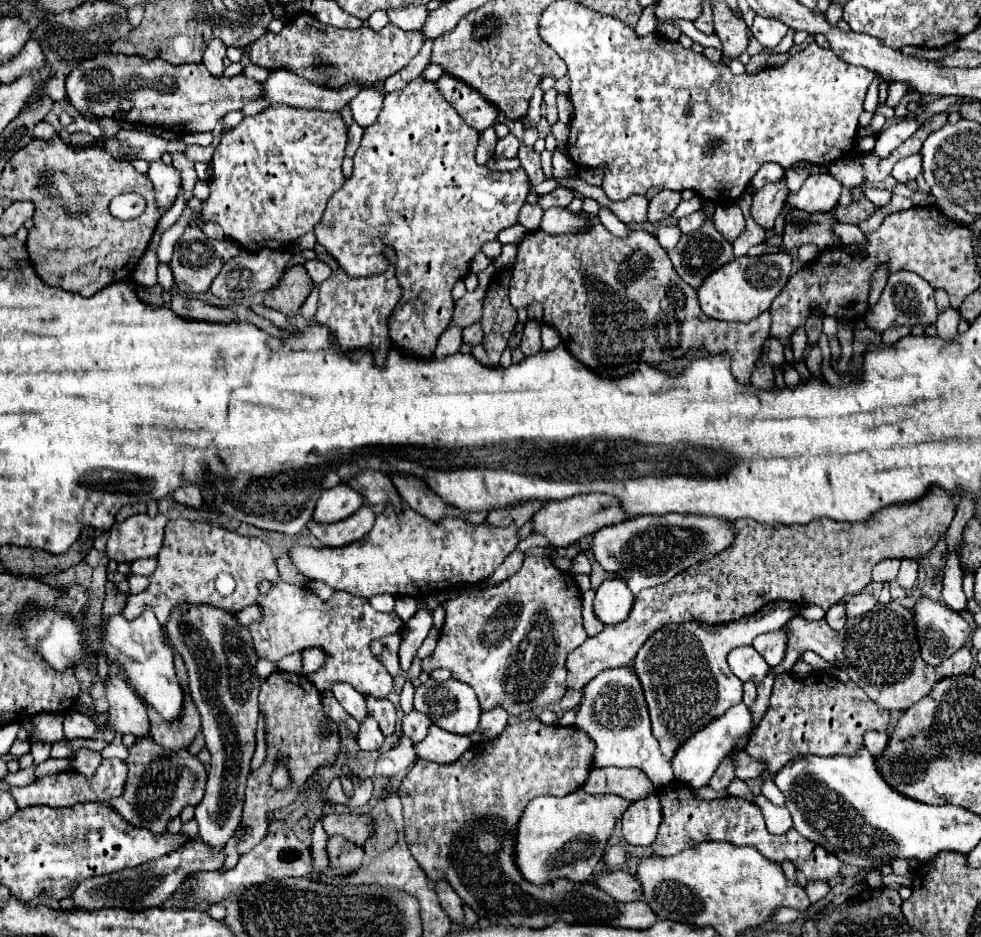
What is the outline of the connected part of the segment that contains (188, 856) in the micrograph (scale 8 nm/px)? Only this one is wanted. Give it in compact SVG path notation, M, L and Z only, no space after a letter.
M202 840L190 842L184 848L150 860L146 864L140 864L136 868L128 868L128 870L120 870L114 874L106 874L106 876L98 876L92 880L84 880L78 884L76 892L74 892L74 904L78 910L96 910L96 908L130 908L130 910L142 910L142 908L154 908L164 904L172 892L178 888L178 884L194 872L202 872L202 870L216 870L216 866L224 866L224 848L222 850L214 850L212 846L204 844Z

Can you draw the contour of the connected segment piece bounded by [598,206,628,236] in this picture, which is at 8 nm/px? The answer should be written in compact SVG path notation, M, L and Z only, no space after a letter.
M602 206L600 212L598 212L598 218L600 218L600 222L602 222L614 236L626 236L626 234L628 234L628 228L624 226L624 222L620 222L620 220L610 212L610 208Z

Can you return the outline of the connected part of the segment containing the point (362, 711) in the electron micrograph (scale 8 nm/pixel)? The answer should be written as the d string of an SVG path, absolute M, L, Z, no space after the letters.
M334 682L332 688L330 688L332 696L340 702L340 706L350 714L354 716L358 722L368 716L368 708L364 704L364 696L360 692L356 692L350 684L344 684L344 682Z

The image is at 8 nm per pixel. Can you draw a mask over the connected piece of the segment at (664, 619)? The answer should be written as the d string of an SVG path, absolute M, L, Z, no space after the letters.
M934 488L928 492L922 500L908 504L908 506L894 506L884 508L876 514L872 514L864 522L834 522L828 518L814 520L806 526L760 526L754 520L736 520L734 522L734 542L728 546L726 552L720 552L712 556L712 560L702 560L700 564L694 564L694 568L688 568L680 574L676 574L666 584L660 584L656 588L648 588L640 592L634 600L634 606L630 610L630 616L624 622L606 626L600 634L588 638L580 648L568 654L566 668L568 668L568 686L574 690L582 690L594 676L598 676L606 668L620 668L632 664L636 652L642 648L642 644L664 628L666 624L688 624L688 622L700 622L700 624L722 624L740 620L744 616L750 616L758 612L762 606L776 602L776 600L788 600L790 604L796 604L796 608L802 606L820 606L828 610L832 604L838 604L844 596L858 594L872 582L872 568L884 560L884 558L898 558L898 560L924 560L932 552L934 544L944 536L948 530L952 518L954 518L954 502L950 496Z

